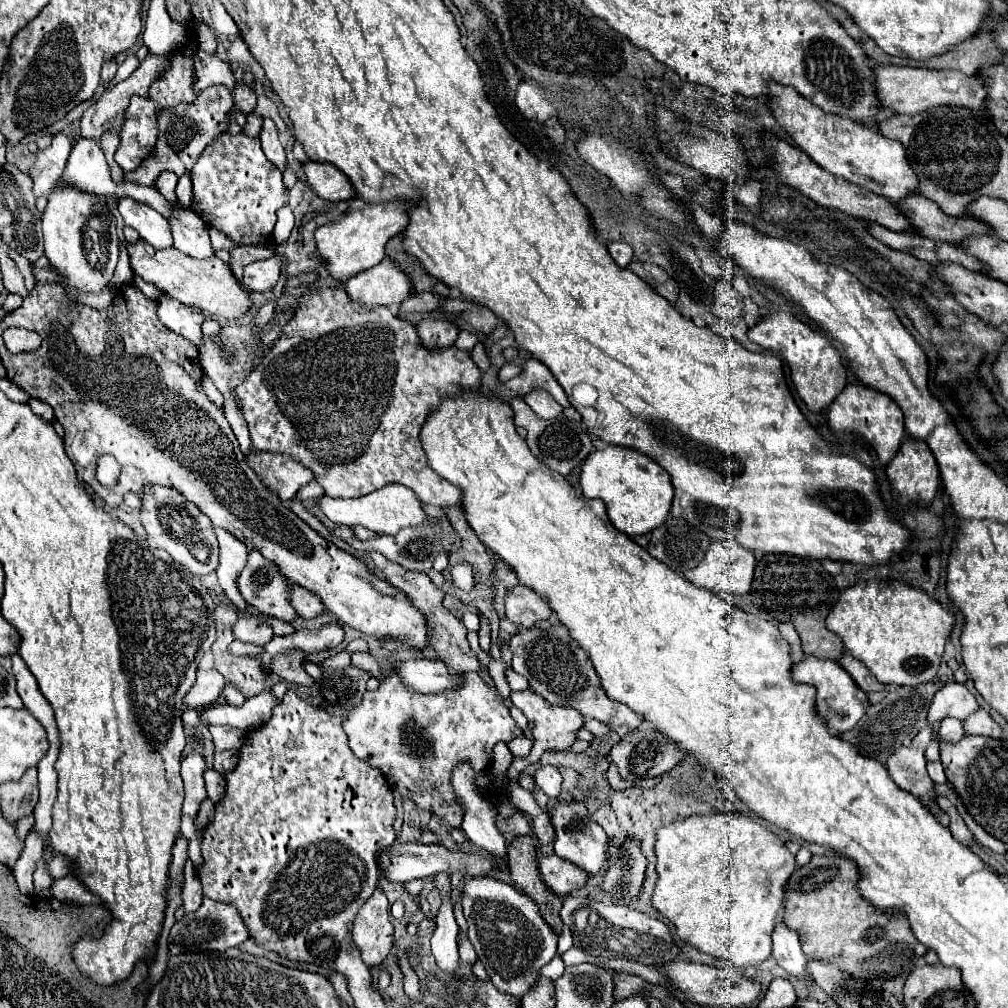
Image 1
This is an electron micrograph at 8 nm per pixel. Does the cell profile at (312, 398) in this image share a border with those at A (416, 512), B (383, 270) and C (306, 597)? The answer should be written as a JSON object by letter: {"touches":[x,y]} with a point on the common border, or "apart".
{"A":{"touches":[375,490]},"B":{"touches":[363,305]},"C":"apart"}

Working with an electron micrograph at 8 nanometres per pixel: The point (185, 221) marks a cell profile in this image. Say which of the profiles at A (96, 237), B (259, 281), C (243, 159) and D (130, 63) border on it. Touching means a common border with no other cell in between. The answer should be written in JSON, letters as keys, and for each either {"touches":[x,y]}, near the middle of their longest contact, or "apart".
{"A":"apart","B":"apart","C":{"touches":[200,217]},"D":"apart"}

